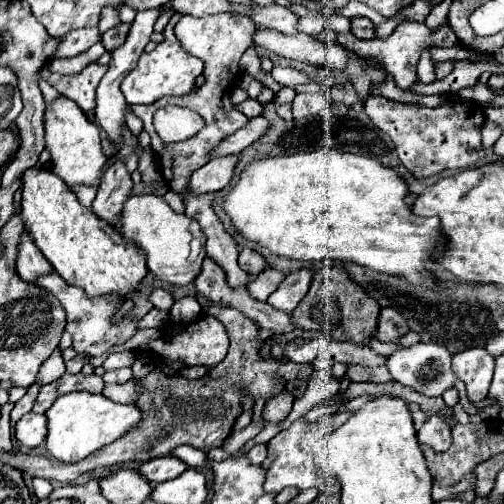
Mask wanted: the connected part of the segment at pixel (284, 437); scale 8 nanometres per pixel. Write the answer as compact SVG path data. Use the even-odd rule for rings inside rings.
M329 414L323 420L319 420L319 424L303 424L301 420L293 422L291 428L279 432L275 438L271 438L267 442L267 456L271 456L271 464L267 468L267 476L265 476L265 492L269 494L277 494L289 486L295 488L313 488L315 480L313 480L313 456L311 456L311 444L319 438L319 436L327 436L331 430L335 430L337 422L345 422L349 418L349 414ZM299 468L299 470L297 470ZM299 476L299 478L297 478Z

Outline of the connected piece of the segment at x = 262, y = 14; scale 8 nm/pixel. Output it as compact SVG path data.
M267 6L267 8L257 8L255 12L251 12L251 20L255 24L267 26L267 28L275 28L281 34L299 34L297 30L297 22L299 16L293 14L289 8L283 6Z

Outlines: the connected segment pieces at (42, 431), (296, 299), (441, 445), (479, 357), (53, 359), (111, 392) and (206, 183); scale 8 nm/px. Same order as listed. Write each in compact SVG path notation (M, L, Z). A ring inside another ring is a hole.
M27 412L15 426L15 438L27 448L41 446L43 438L47 438L47 416Z
M297 270L289 276L285 276L285 280L279 284L279 288L267 298L267 302L275 308L275 310L281 310L281 312L287 312L291 314L297 304L303 300L303 296L307 294L309 290L309 284L311 284L311 276L313 272L311 270Z
M429 416L419 428L419 442L431 446L437 452L445 452L453 442L451 426L445 424L439 416Z
M469 348L453 358L453 370L465 382L467 398L471 402L479 402L487 396L487 388L493 376L495 358L487 354L485 348Z
M55 350L55 352L47 358L47 362L41 366L41 370L39 370L39 374L37 374L37 382L39 382L39 384L49 384L49 382L61 378L63 372L65 372L65 362L63 362L63 358L61 358L61 352Z
M131 378L125 384L107 384L103 388L103 396L109 396L111 400L115 400L119 404L131 404L137 400L139 394L141 394L141 384L135 378Z
M229 154L227 158L213 158L205 166L193 172L189 182L189 192L203 194L203 192L217 192L223 190L235 172L235 166L239 162L239 154Z

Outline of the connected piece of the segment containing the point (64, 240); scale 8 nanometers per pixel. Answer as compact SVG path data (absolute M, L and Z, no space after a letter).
M33 166L23 172L21 192L21 218L25 232L67 284L83 288L87 296L111 292L127 296L137 290L139 282L147 274L143 252L133 242L125 240L109 222L81 206L75 192L57 174L41 166Z

